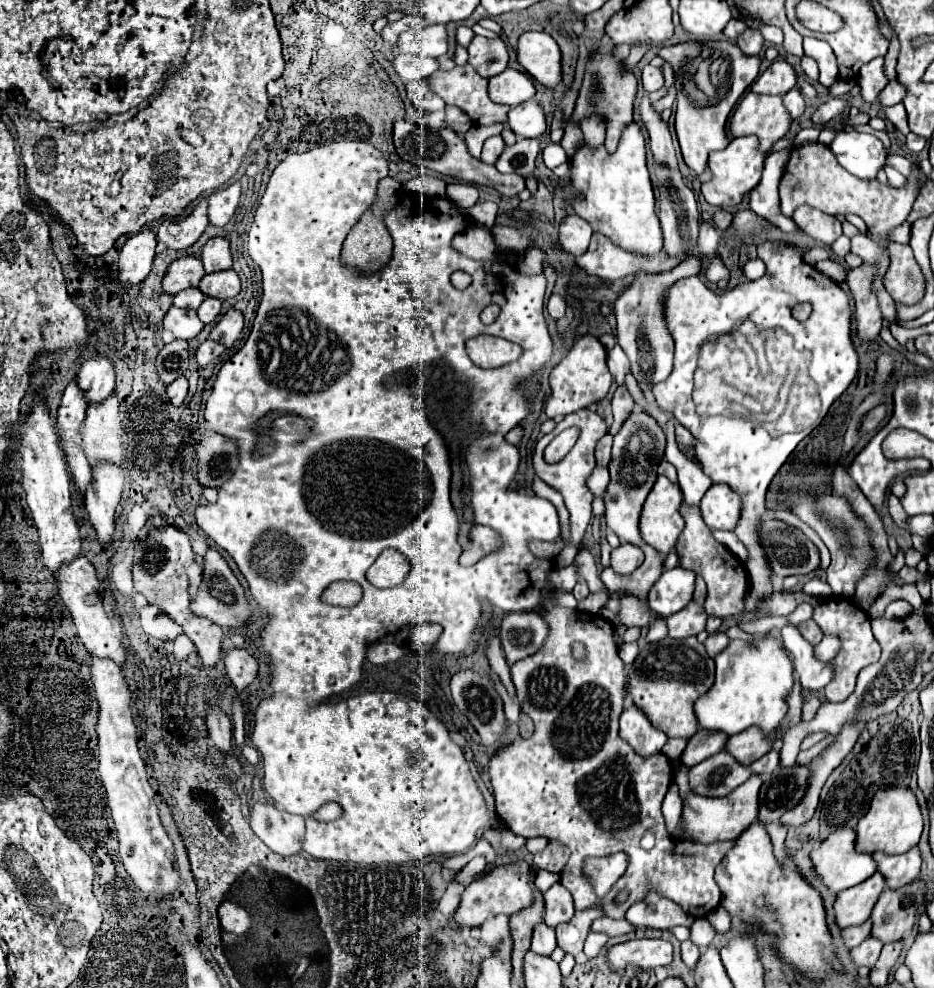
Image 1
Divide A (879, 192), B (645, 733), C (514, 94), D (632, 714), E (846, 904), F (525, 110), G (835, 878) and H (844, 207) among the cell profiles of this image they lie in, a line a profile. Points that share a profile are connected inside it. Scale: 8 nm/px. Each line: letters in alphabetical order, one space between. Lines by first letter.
A H
B D
C
E
F
G

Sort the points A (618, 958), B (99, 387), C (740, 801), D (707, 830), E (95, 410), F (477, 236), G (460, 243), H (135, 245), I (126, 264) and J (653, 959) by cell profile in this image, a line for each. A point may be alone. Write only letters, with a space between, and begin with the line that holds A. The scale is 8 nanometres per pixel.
A J
B
C D
E
F G
H I

